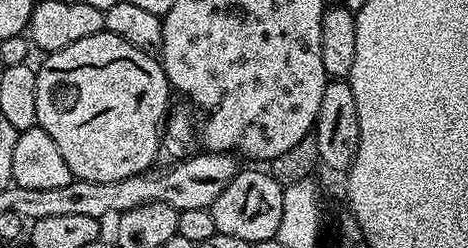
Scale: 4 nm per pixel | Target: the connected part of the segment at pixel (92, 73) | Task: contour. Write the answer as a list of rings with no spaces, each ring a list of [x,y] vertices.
[[[105,29],[43,58],[44,64],[36,67],[36,121],[43,131],[50,133],[50,141],[58,145],[58,153],[62,153],[66,165],[70,165],[72,176],[86,181],[122,181],[122,177],[144,174],[157,162],[162,128],[170,110],[168,78],[157,56],[134,49],[134,45]]]

